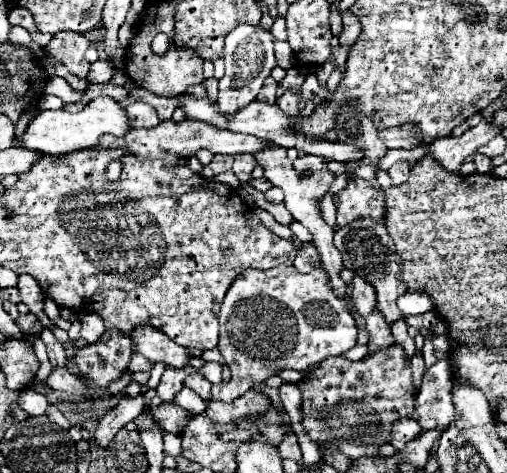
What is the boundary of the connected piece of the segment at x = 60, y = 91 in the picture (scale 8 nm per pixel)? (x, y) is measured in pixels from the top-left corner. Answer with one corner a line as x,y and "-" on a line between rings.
52,77
50,83
44,85
44,95
56,95
64,103
76,103
82,101
82,93
72,91
72,87
62,79
62,77

